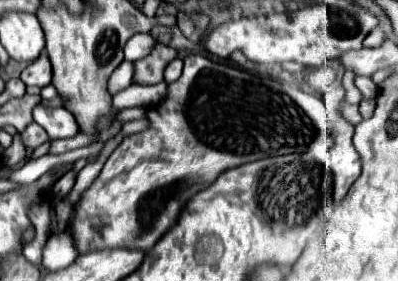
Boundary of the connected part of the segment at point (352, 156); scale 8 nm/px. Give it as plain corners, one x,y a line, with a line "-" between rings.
344,116
336,122
336,134
334,134
334,146
330,150
332,160
332,174
334,174
334,202
338,204
348,188
354,184
354,180
360,176
362,162
358,158
358,152
352,144
354,136
354,124
350,124

